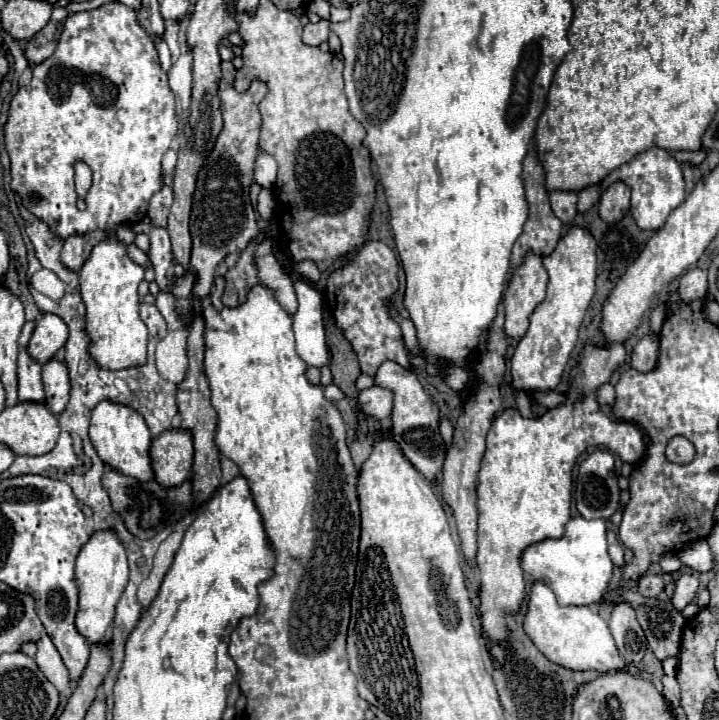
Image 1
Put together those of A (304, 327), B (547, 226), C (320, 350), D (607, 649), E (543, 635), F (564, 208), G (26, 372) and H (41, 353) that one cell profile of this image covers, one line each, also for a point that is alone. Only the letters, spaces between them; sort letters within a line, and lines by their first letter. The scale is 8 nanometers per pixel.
A C
B
D E
F
G
H

